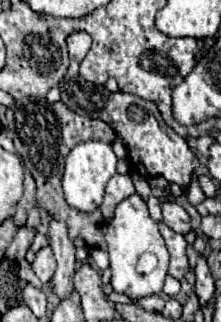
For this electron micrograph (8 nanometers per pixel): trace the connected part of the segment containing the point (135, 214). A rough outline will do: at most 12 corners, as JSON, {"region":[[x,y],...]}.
{"region":[[134,193],[108,223],[112,287],[162,293],[168,251]]}

